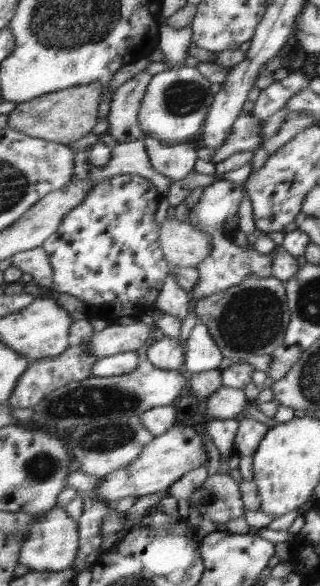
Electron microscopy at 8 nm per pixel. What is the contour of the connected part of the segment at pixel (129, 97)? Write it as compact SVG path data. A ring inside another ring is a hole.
M141 71L131 79L124 82L113 94L108 114L109 127L107 133L112 135L117 143L131 143L143 135L139 123L138 108L146 94L146 89L151 81L152 75L147 71Z

